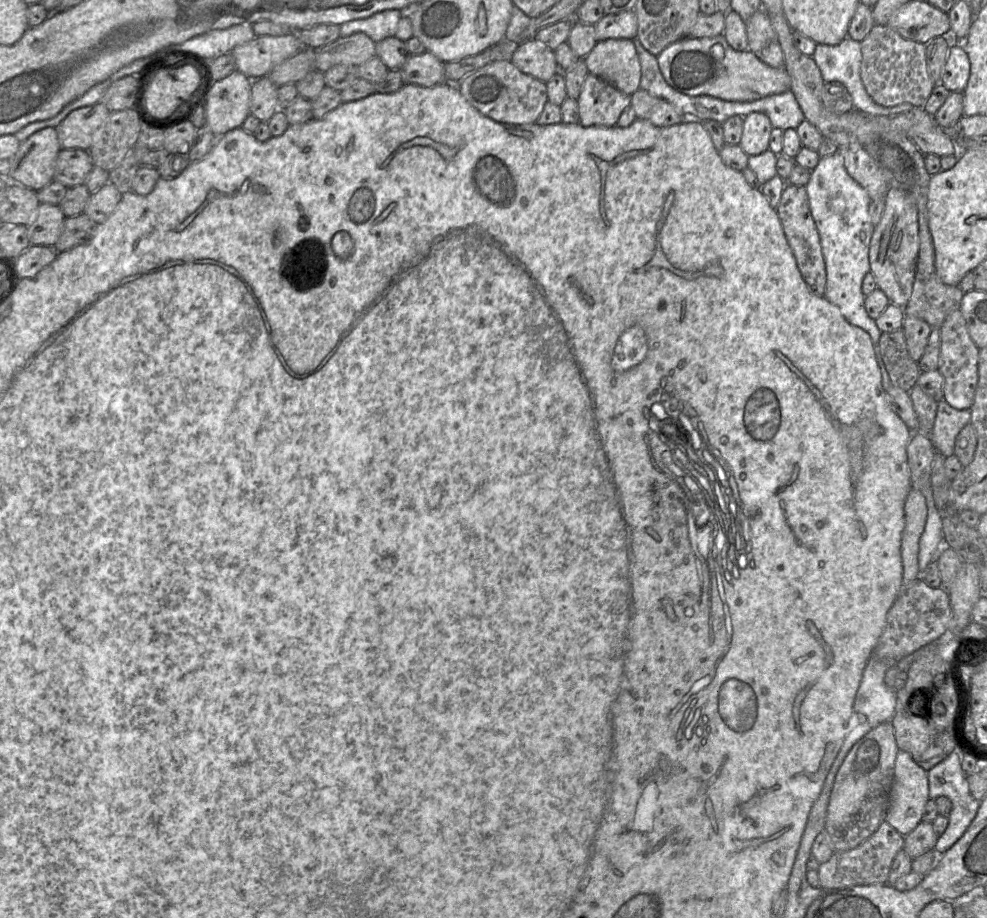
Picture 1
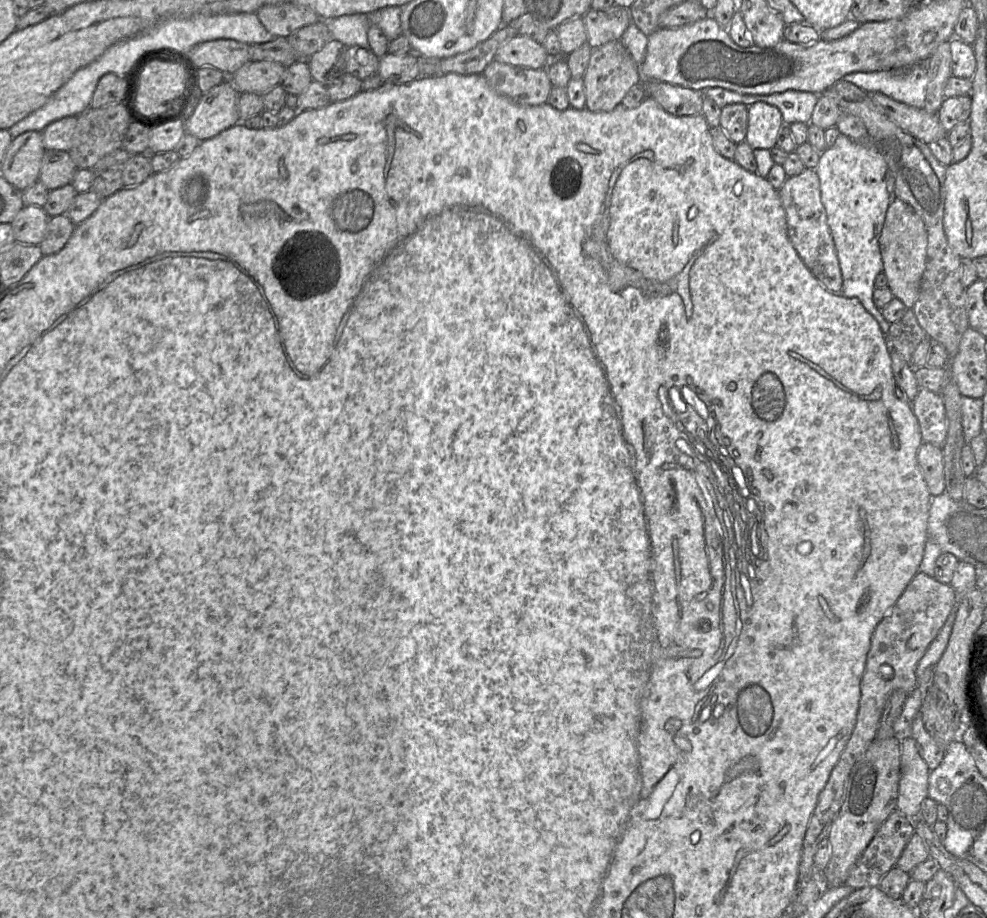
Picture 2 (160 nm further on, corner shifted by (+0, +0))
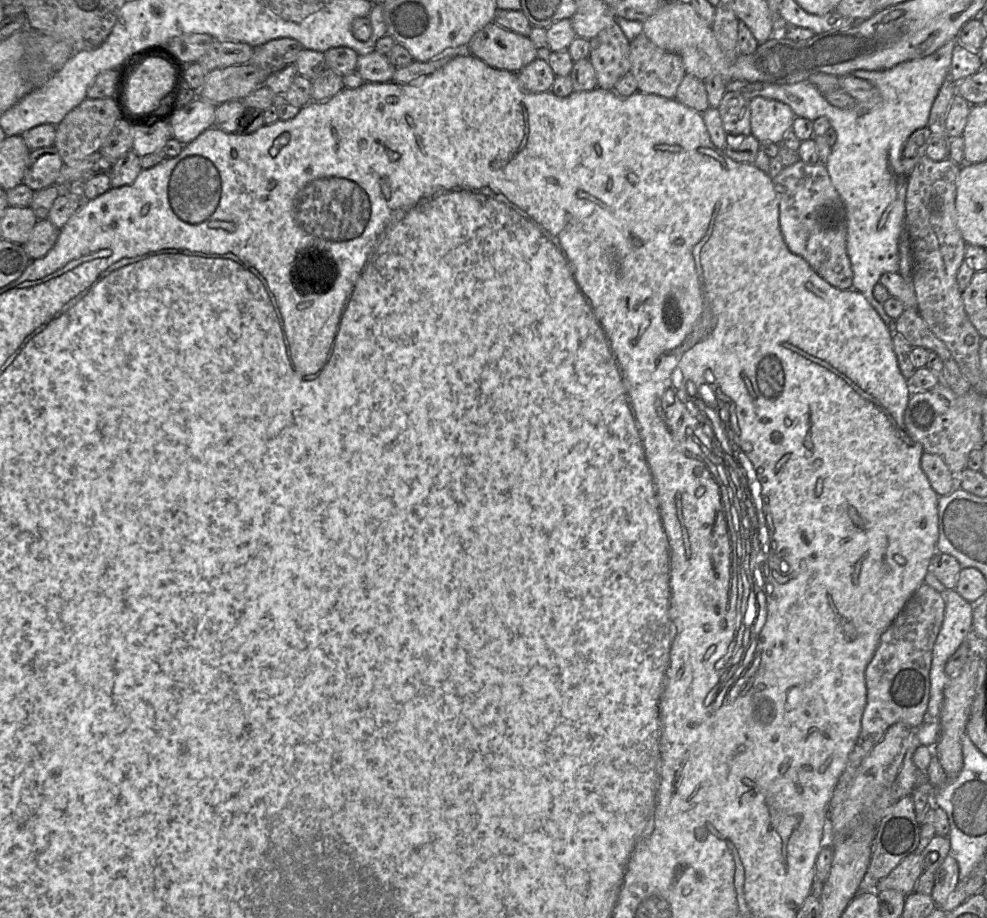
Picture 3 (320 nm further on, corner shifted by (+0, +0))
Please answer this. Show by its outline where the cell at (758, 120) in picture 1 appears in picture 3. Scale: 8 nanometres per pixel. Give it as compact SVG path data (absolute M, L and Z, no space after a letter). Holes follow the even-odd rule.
M760 96L750 100L749 108L751 134L759 142L781 143L795 119L791 108L778 100Z

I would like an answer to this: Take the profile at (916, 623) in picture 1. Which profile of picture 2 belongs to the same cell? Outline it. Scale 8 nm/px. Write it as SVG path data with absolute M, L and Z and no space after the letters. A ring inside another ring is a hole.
M918 571L896 603L876 626L867 654L860 684L860 700L855 727L845 749L832 769L825 787L810 817L805 837L794 900L811 879L814 855L819 843L828 837L844 798L846 781L851 769L869 745L875 740L886 702L893 691L901 690L909 695L917 687L916 669L919 660L944 625L958 601L958 594L950 584L939 582L933 576Z

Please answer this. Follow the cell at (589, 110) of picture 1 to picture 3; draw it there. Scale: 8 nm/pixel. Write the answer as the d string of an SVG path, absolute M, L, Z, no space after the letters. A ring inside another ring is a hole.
M617 23L603 29L589 40L588 59L593 67L597 87L612 90L616 82L630 72L630 41Z

